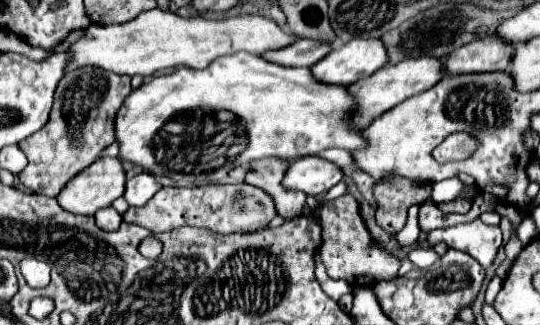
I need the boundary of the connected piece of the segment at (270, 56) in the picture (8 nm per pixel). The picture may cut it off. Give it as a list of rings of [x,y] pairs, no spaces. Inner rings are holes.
[[[300,38],[282,50],[266,52],[264,58],[274,62],[274,64],[282,64],[282,66],[314,66],[330,50],[332,50],[332,44],[328,44],[328,42]]]

